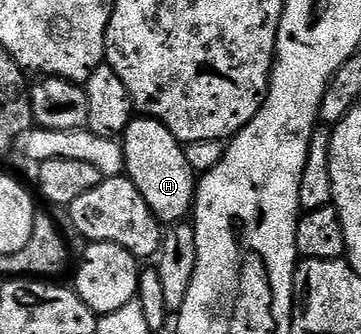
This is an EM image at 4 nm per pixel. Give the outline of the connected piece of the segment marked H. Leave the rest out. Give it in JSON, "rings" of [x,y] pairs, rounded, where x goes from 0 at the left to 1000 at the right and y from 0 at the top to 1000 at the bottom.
{"rings":[[[371,350],[343,392],[338,437],[352,533],[363,536],[371,554],[382,554],[382,578],[393,578],[393,590],[404,590],[404,614],[416,614],[427,650],[454,674],[518,659],[537,632],[548,524],[546,515],[526,506],[526,482],[515,482],[512,431],[496,428],[482,410],[482,398],[471,398],[471,386],[460,386],[460,374],[449,374],[435,356]]]}

